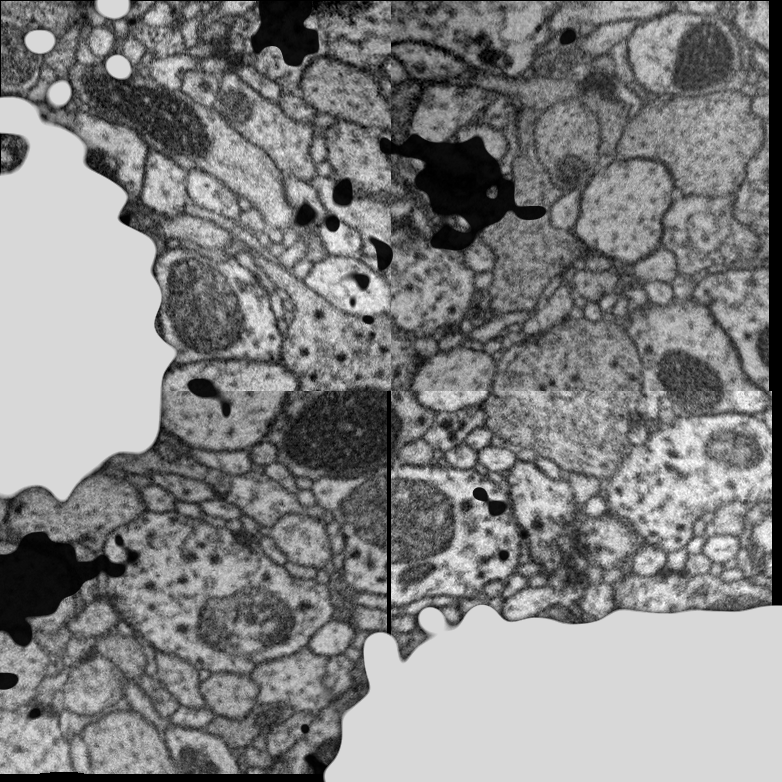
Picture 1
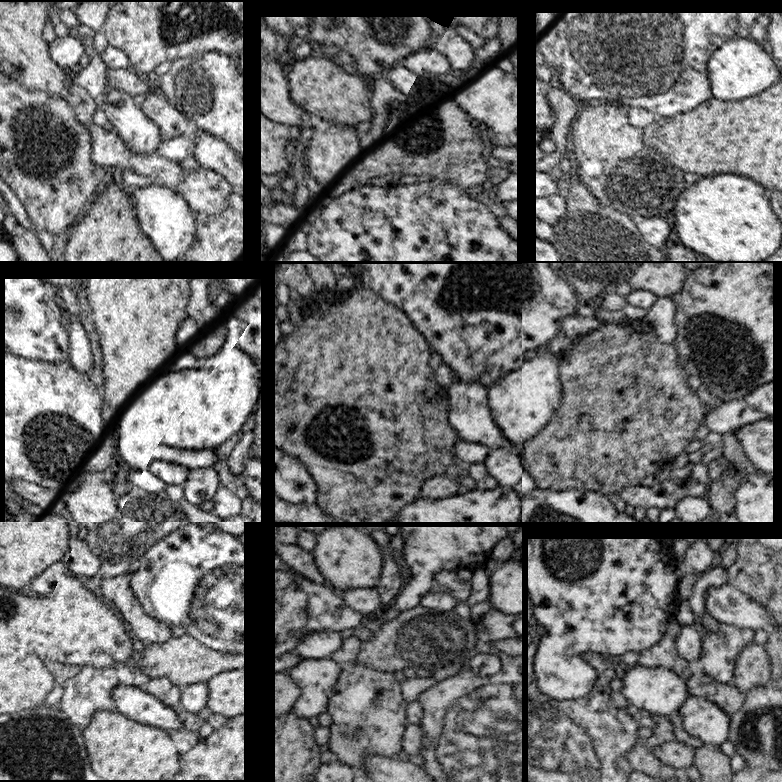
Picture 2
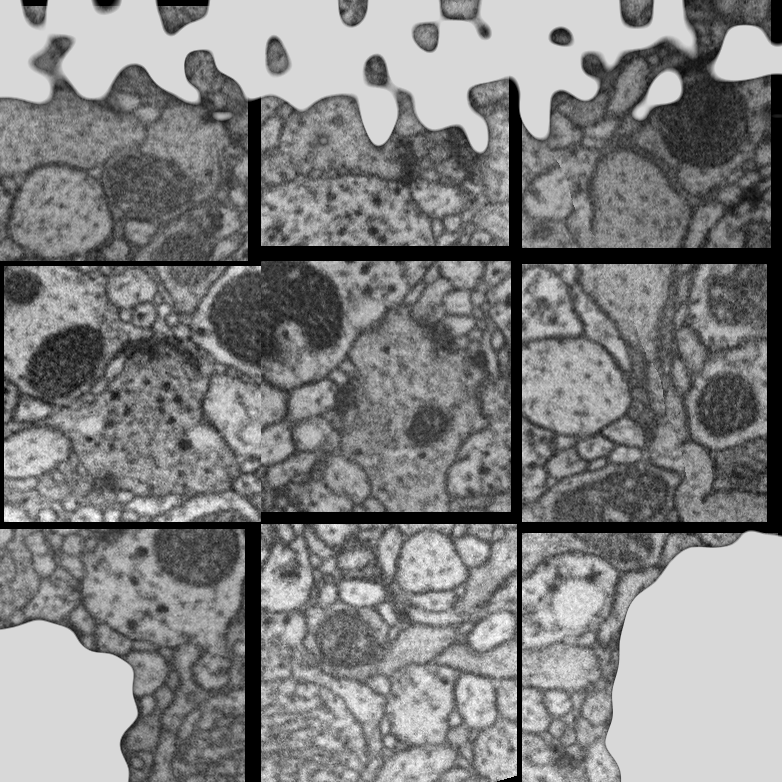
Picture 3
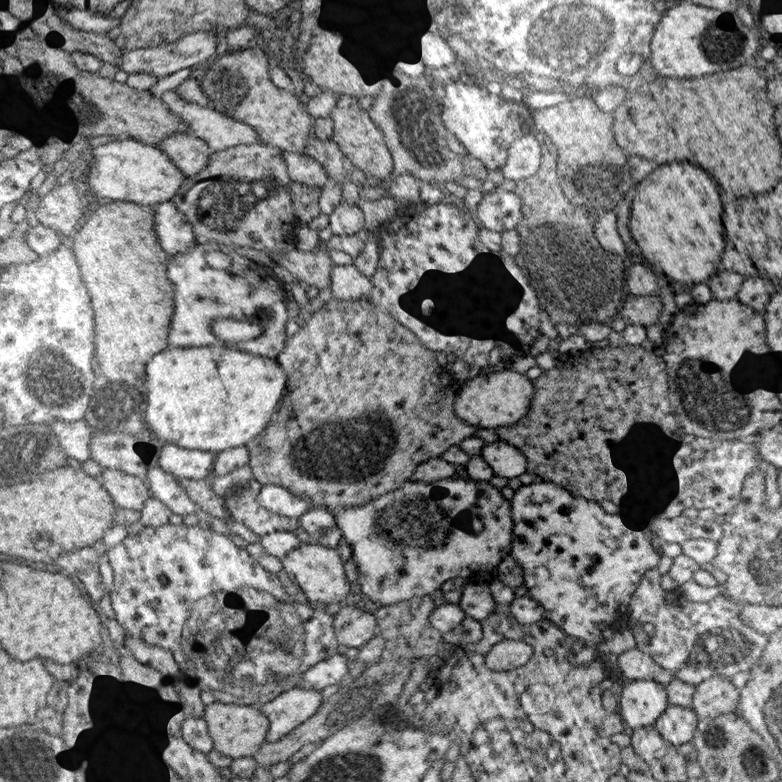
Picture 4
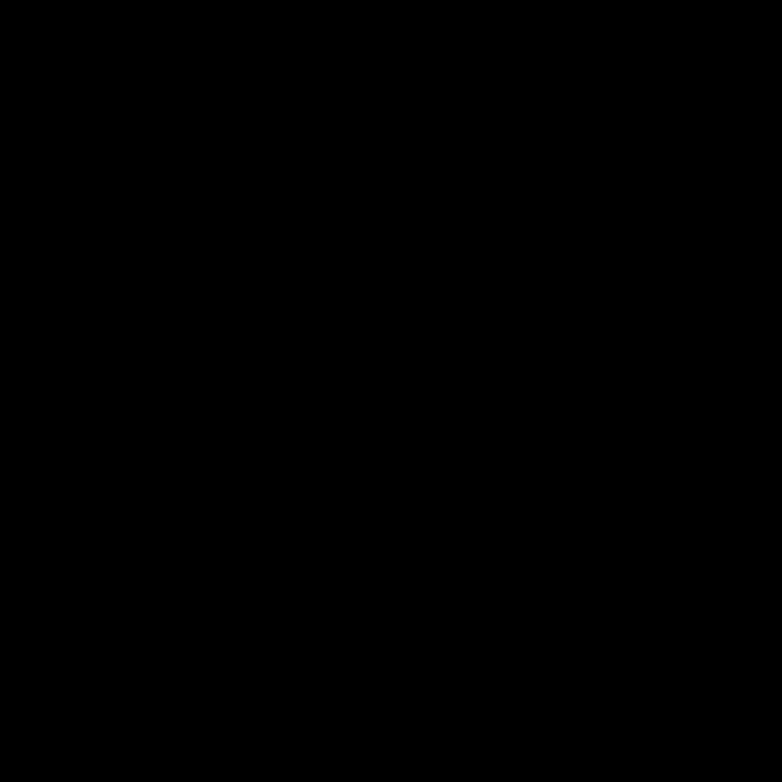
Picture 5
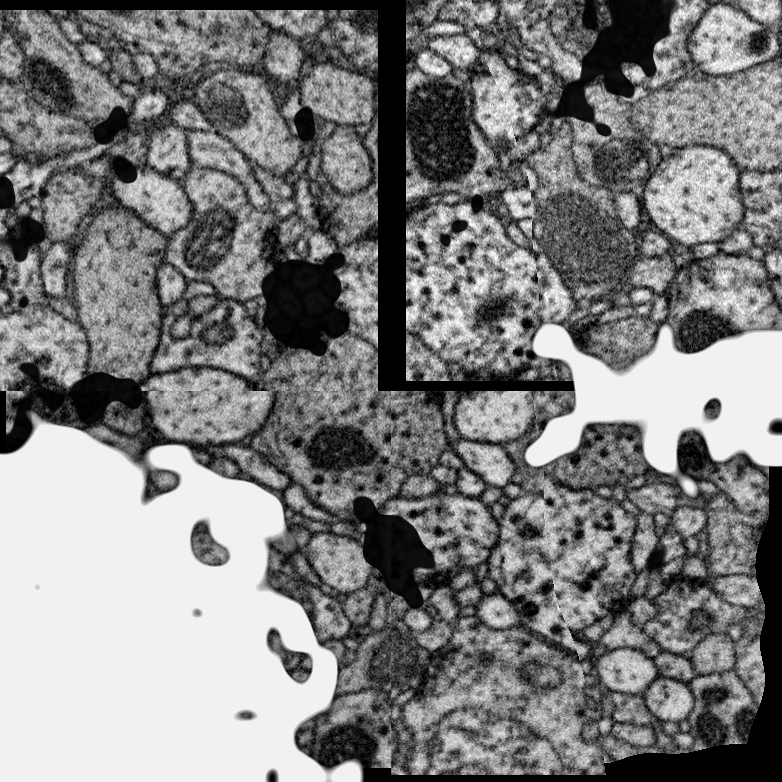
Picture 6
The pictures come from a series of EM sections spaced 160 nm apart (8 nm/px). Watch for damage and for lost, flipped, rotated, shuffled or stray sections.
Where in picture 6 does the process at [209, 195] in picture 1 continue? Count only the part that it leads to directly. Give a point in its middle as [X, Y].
[166, 154]

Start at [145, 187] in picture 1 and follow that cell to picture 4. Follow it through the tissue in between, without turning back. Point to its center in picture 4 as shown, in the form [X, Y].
[175, 236]

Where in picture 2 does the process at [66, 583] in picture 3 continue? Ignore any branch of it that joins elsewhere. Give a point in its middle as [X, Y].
[728, 605]

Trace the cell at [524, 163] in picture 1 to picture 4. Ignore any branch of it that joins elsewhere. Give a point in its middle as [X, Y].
[575, 281]

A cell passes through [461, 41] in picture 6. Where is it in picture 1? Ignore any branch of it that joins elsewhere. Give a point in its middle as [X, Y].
[426, 64]

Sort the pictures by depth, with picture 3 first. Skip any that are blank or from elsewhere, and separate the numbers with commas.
3, 2, 6, 4, 1

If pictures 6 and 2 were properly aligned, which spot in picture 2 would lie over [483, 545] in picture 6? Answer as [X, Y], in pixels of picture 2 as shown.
[515, 536]

